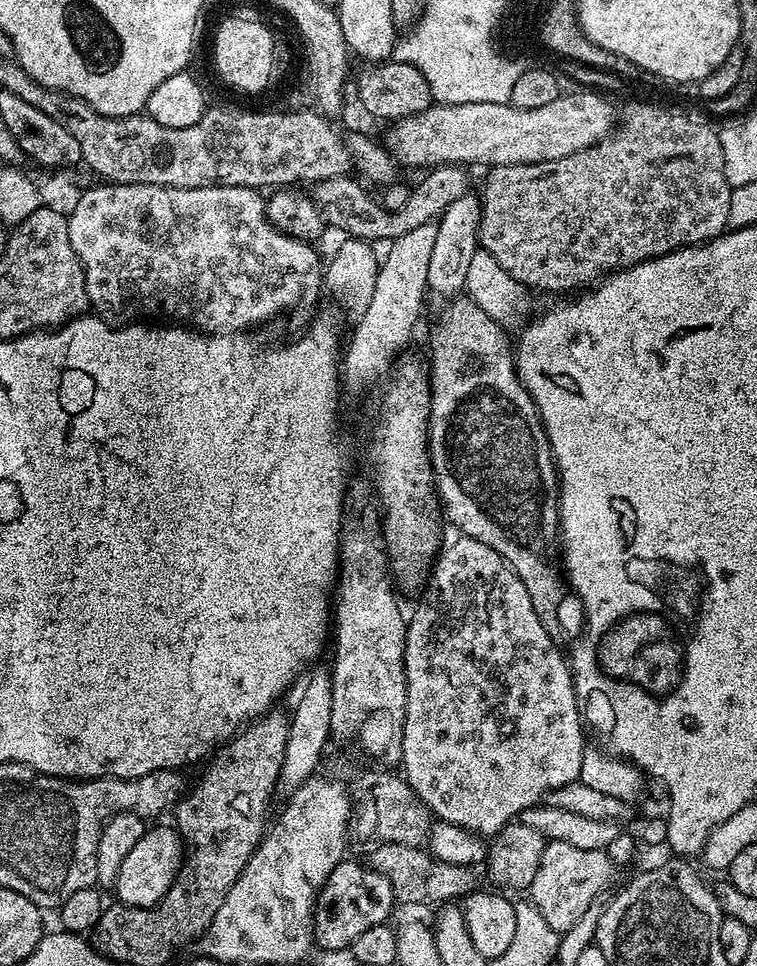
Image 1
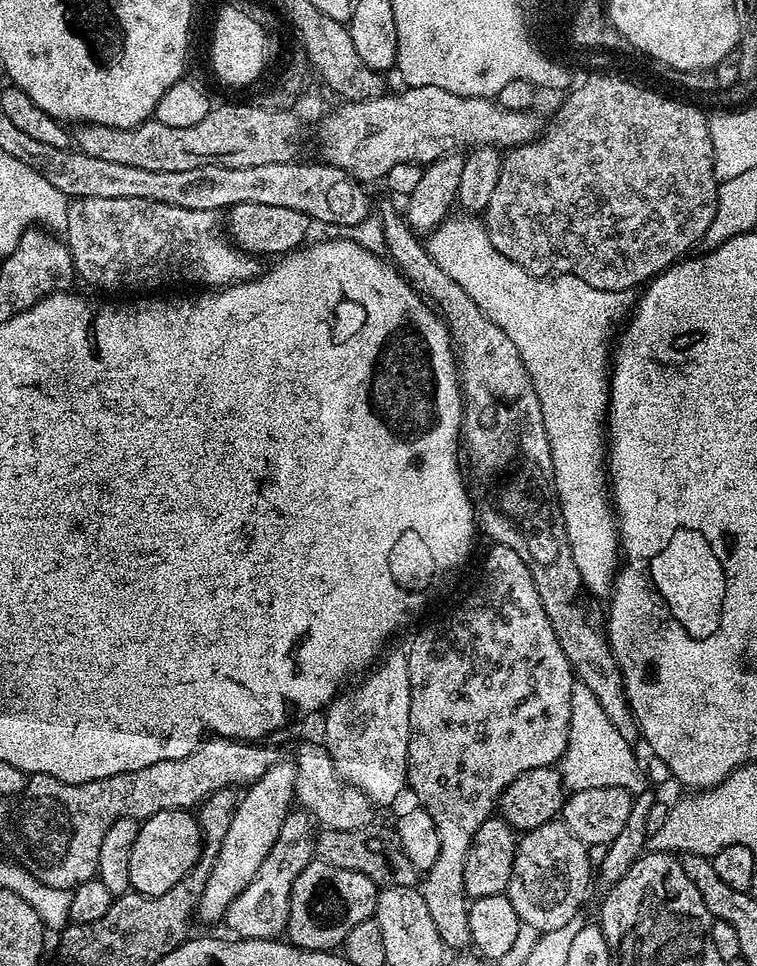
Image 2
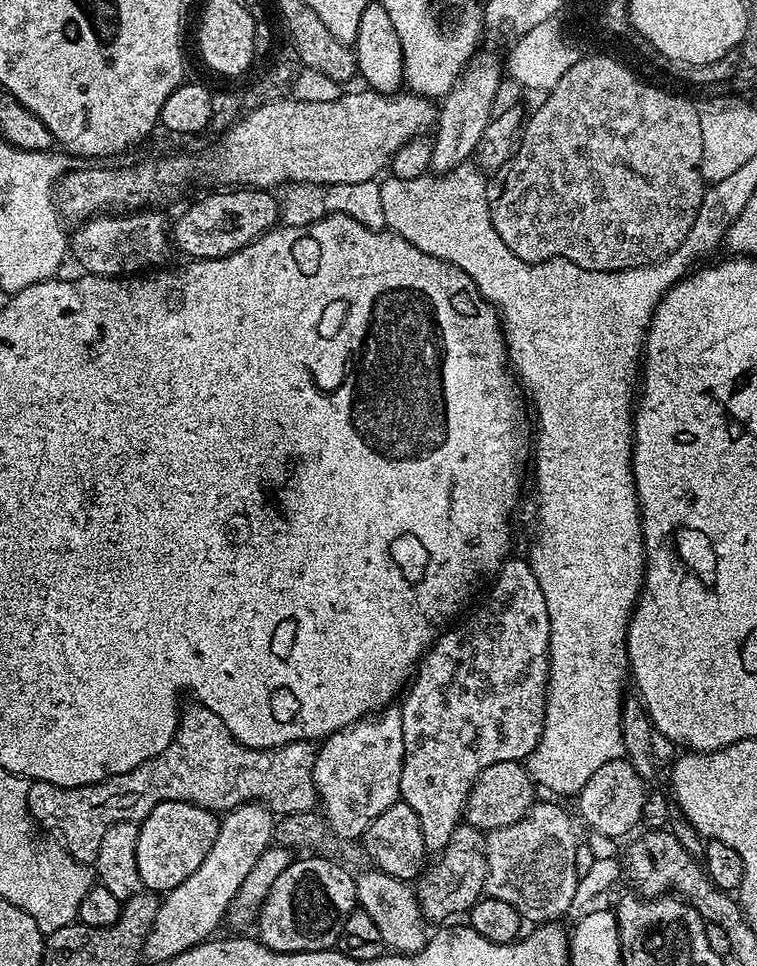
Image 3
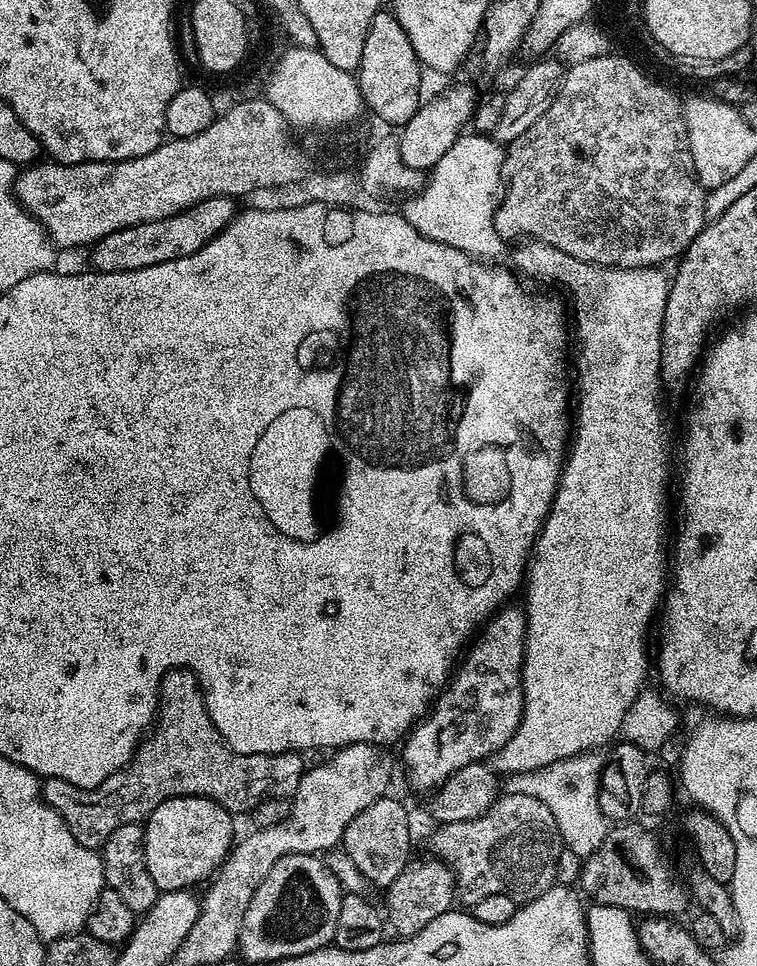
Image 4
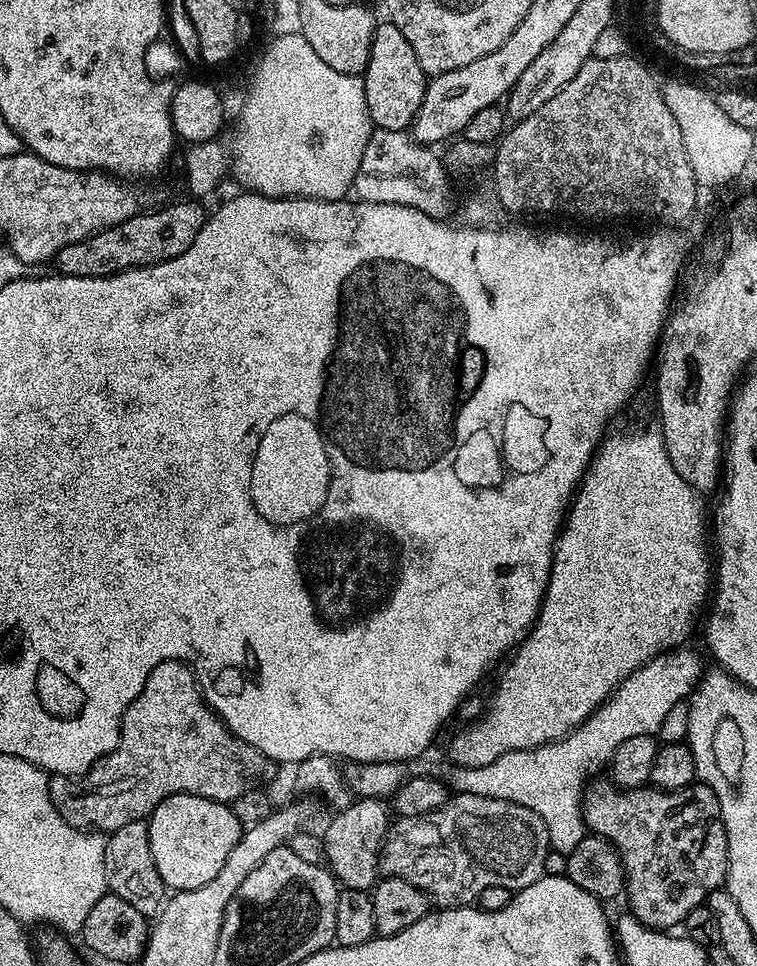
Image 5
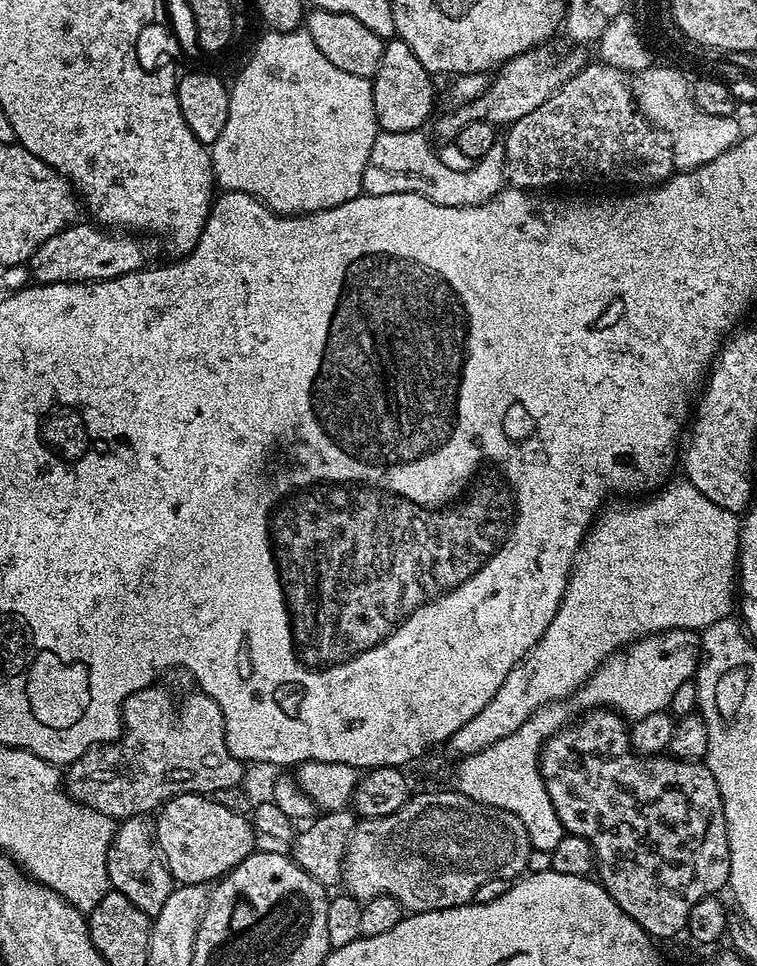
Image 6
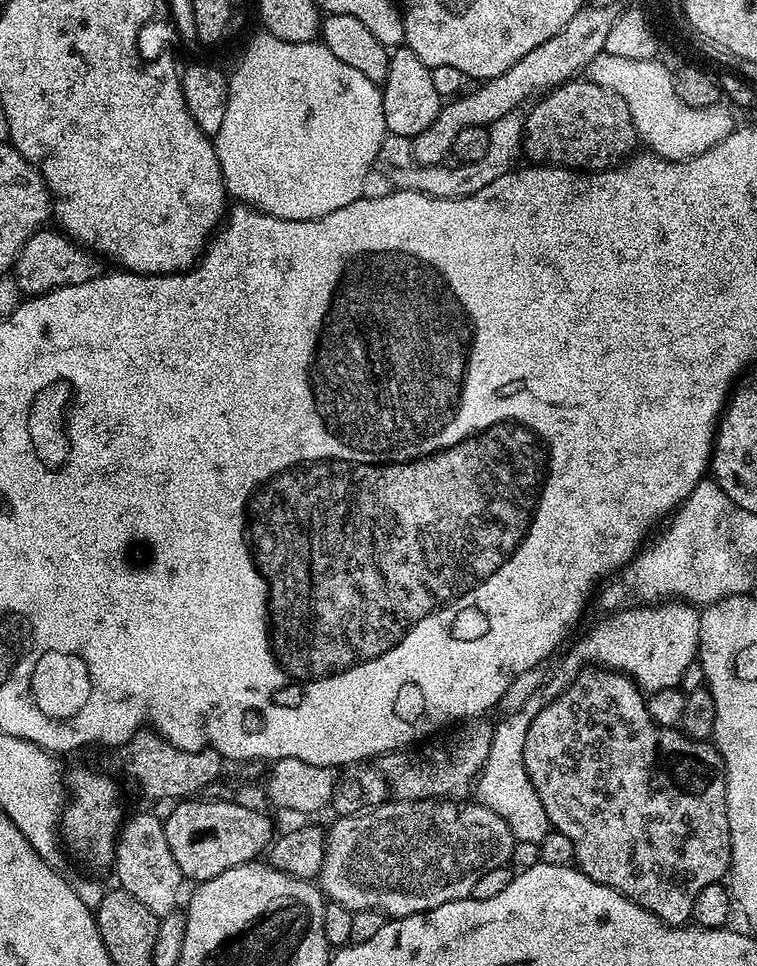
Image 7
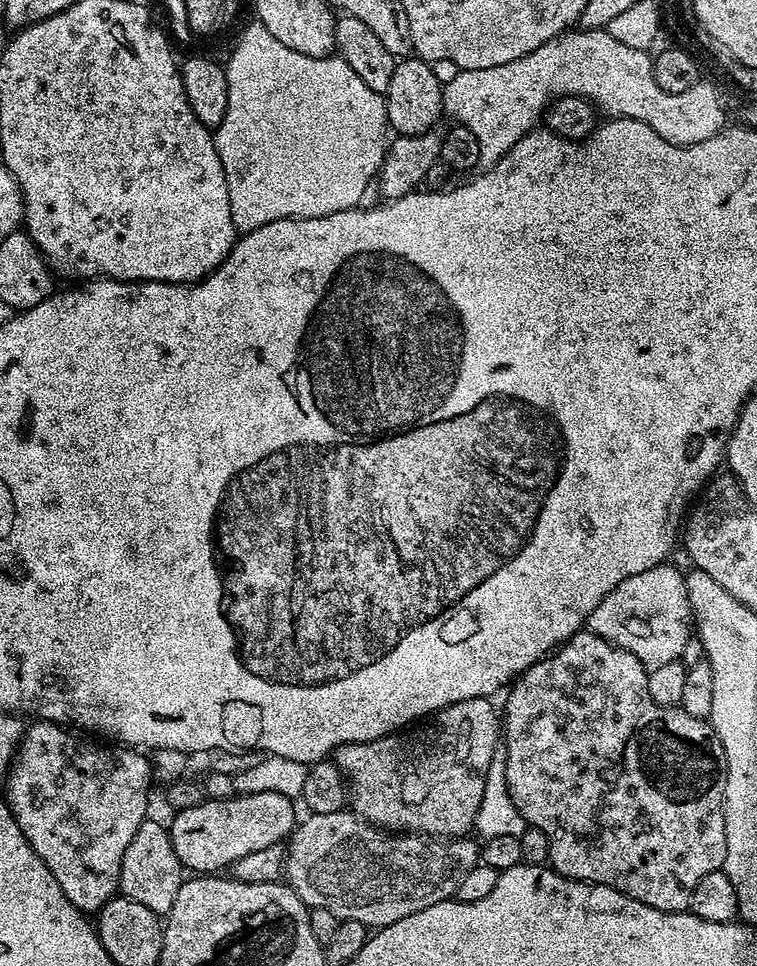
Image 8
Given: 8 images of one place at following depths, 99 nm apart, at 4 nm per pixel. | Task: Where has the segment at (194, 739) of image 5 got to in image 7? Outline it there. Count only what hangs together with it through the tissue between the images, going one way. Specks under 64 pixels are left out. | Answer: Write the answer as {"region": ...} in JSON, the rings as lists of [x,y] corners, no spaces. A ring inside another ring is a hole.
{"region":[[[141,730],[134,733],[122,745],[120,768],[140,787],[144,796],[152,800],[179,801],[181,798],[191,797],[207,784],[221,779],[220,771],[226,767],[219,752],[205,750],[202,752],[187,752],[178,750],[170,742],[166,742],[156,732]]]}

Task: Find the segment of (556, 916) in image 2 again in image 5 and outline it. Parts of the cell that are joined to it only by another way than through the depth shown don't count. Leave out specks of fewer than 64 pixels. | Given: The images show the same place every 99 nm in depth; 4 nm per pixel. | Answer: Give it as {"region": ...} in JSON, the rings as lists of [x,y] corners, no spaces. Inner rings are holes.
{"region":[[[465,792],[453,795],[435,812],[421,816],[405,816],[389,827],[380,850],[380,872],[411,880],[437,909],[463,908],[471,905],[490,886],[508,888],[513,894],[538,882],[544,875],[546,854],[550,851],[542,818],[526,806],[482,798]]]}

